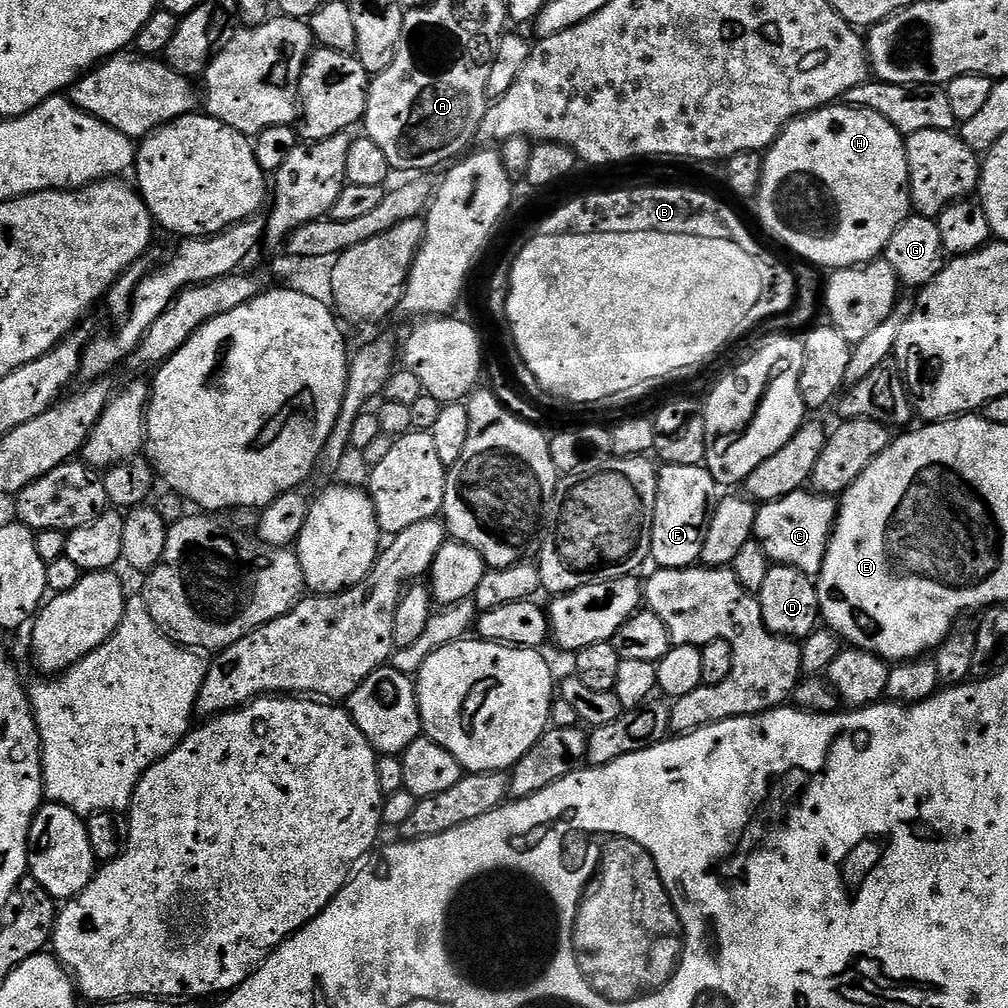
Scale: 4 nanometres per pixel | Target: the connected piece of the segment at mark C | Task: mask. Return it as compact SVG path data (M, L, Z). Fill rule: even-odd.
M811 490L786 494L786 498L778 498L774 502L757 507L752 535L773 565L785 564L815 578L820 575L822 562L826 558L837 511L838 504L835 499L821 496Z

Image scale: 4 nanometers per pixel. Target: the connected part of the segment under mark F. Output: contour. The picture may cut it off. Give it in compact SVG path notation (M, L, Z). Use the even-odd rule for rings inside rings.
M661 463L656 481L658 490L652 515L651 559L657 560L660 568L693 567L702 554L702 542L706 538L714 501L718 496L716 479L708 473L704 464L674 466Z

